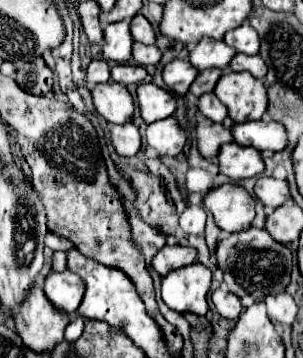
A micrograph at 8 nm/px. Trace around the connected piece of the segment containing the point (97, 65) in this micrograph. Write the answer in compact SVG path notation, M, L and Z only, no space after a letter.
M92 59L92 63L88 65L88 69L86 69L86 73L88 73L88 87L92 89L96 83L106 83L106 81L110 81L110 67L108 67L108 63L104 61L104 59Z

